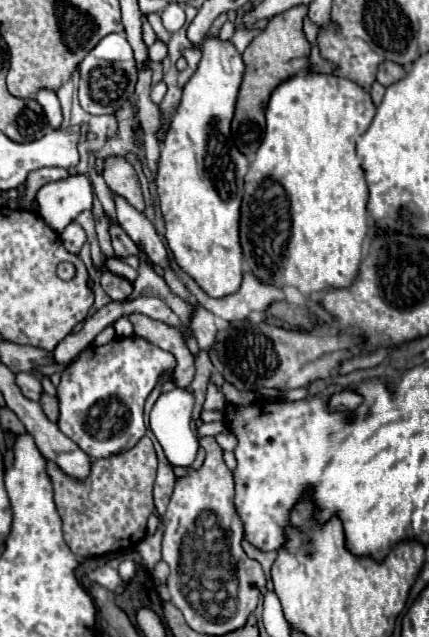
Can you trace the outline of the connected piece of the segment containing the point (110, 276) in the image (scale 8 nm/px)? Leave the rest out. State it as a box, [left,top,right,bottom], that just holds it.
[100,271,132,303]

